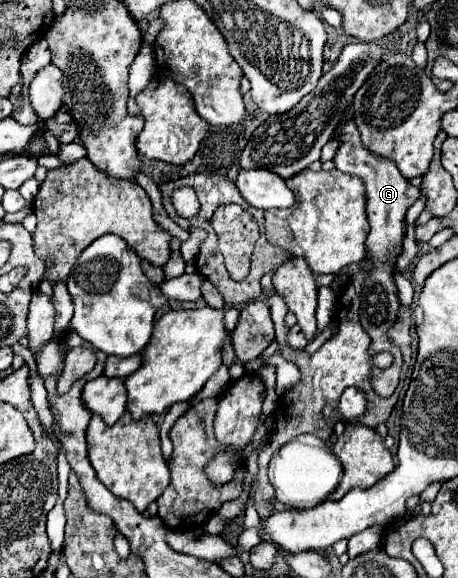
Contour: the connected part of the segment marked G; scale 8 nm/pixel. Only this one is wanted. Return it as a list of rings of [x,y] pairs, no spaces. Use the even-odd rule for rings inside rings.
[[[348,119],[340,127],[338,139],[340,139],[340,147],[332,159],[336,169],[340,169],[342,173],[358,175],[360,179],[364,179],[364,185],[366,185],[366,199],[368,199],[366,213],[368,213],[368,221],[370,221],[370,233],[366,239],[366,247],[368,247],[368,255],[370,255],[368,261],[372,265],[372,269],[370,269],[372,273],[370,273],[370,279],[366,279],[362,285],[360,323],[362,323],[364,331],[372,337],[374,351],[390,351],[394,355],[394,363],[388,369],[372,371],[372,377],[370,377],[370,383],[378,391],[378,395],[390,397],[398,385],[400,369],[402,369],[402,351],[388,339],[388,329],[394,325],[396,313],[398,313],[398,289],[392,281],[392,271],[396,265],[396,257],[402,251],[404,215],[406,215],[408,207],[414,205],[414,201],[420,197],[420,189],[402,177],[402,173],[398,171],[398,167],[392,159],[374,155],[372,151],[366,151],[362,147],[358,127],[352,119]],[[358,151],[360,151],[360,155],[358,155]]]

